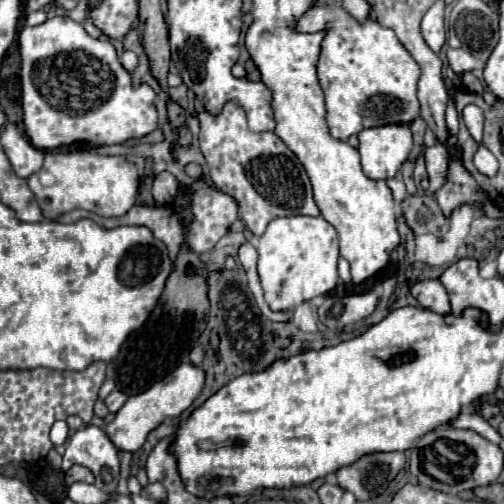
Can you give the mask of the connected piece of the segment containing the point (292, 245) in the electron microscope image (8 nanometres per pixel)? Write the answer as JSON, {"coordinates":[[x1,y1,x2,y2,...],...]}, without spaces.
{"coordinates":[[322,216,274,218,258,238,258,276,272,310,292,310,304,300,330,292,338,282,338,234]]}

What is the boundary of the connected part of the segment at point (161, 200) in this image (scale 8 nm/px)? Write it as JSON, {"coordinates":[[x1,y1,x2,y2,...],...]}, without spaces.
{"coordinates":[[160,172,154,178,154,186,152,186,154,202,158,206,166,206,166,204,174,202,176,194,178,194,178,180,170,172]]}

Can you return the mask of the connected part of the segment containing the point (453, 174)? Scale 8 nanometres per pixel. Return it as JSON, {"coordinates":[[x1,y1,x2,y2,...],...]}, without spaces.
{"coordinates":[[450,160,450,170,448,170,448,182,436,192,436,200,446,216,462,204,474,204,474,202,484,202,486,194,478,190,478,184,474,178,464,170,460,160]]}

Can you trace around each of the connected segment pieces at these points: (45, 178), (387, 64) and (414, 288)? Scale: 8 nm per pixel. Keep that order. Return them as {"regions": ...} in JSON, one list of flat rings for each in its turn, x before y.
{"regions":[[[94,150,76,152,46,152,44,166,28,178,28,186,48,220,56,220,60,214,82,208,102,218,124,216,136,202,140,174,134,162,124,156,104,156]],[[316,6,306,10,294,26,296,32,324,32,322,50,318,58,318,80,326,96,326,120,330,134,336,140,346,142,352,134,358,134,364,128,384,126,384,124,398,124,398,122,412,122,418,112,420,104,416,98,416,82,420,78,420,66,412,58,412,54,402,46,398,36,392,28,384,28,372,18,358,22,340,6]],[[408,280,408,288,420,306,430,308,438,314,450,312,448,294,446,294,446,288,440,284,440,280,420,280,420,282]]]}

